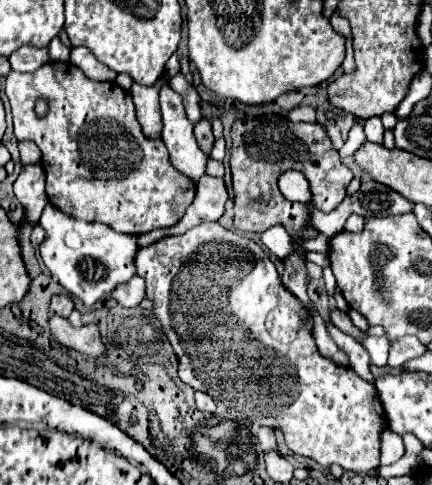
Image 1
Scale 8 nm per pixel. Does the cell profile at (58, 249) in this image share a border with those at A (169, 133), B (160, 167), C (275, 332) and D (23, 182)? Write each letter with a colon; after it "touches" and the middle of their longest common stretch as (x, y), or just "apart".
A: apart
B: touches (89, 221)
C: touches (132, 261)
D: touches (41, 211)

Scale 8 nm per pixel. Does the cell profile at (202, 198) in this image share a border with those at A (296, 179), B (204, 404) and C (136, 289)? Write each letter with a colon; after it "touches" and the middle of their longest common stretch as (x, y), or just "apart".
A: apart
B: apart
C: apart

